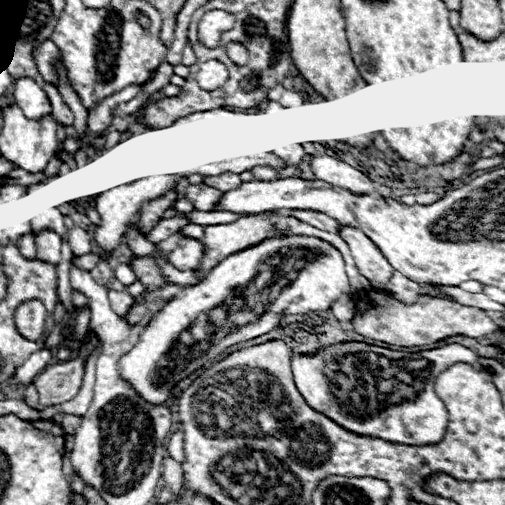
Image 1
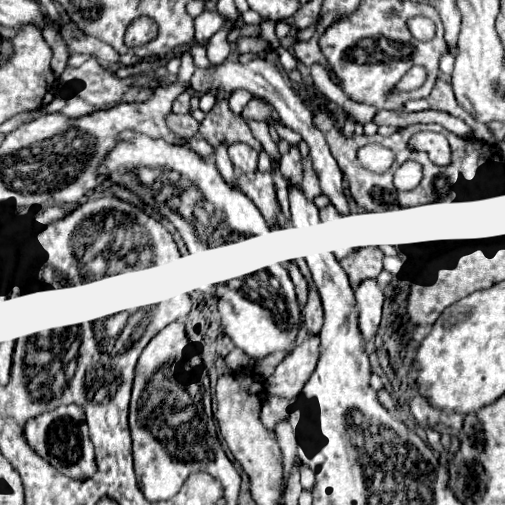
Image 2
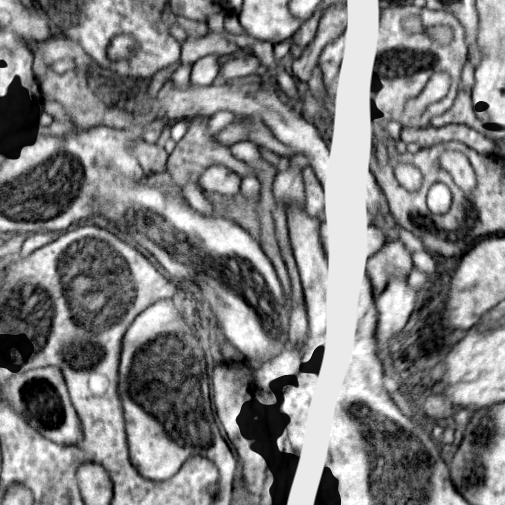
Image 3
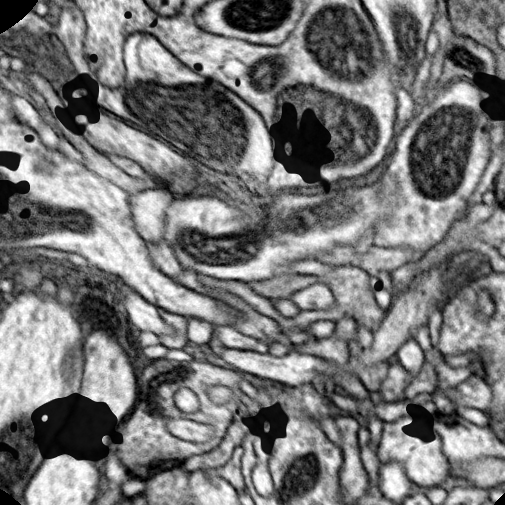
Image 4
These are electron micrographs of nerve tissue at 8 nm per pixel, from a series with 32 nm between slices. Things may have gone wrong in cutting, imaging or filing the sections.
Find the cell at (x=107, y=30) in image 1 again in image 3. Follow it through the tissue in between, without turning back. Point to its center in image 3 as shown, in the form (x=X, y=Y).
(x=388, y=67)

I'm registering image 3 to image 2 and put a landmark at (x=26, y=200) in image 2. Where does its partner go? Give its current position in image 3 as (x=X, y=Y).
(x=19, y=227)

